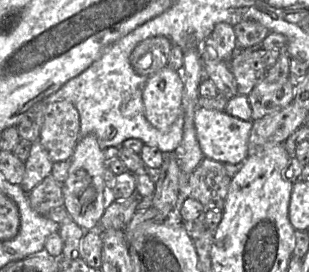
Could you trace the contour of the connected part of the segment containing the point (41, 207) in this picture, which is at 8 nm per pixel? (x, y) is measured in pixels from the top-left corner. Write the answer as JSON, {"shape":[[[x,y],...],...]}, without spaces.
{"shape":[[[46,177],[28,193],[29,203],[39,215],[47,216],[51,211],[64,207],[63,183]]]}

